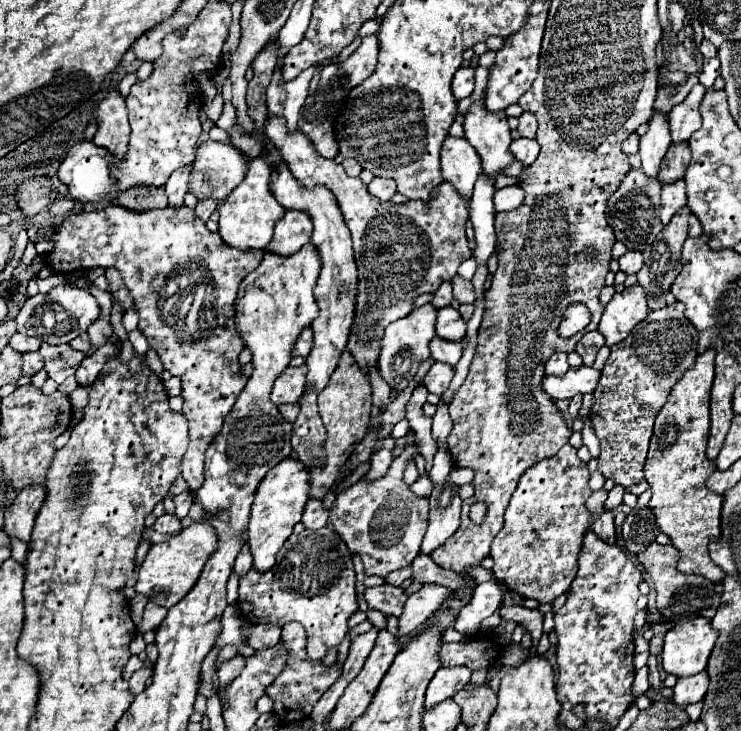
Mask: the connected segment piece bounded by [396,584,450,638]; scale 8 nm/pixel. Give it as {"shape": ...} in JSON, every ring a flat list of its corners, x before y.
{"shape":[[424,584,418,592,414,592,406,600,404,612,398,618,396,638,402,638,402,636,410,634,414,628,424,624,448,596,450,596,450,590,446,590,444,586,434,586,434,584]]}

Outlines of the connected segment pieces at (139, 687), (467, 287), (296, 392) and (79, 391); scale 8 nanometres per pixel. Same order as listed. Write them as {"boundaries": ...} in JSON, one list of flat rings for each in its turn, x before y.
{"boundaries":[[[140,668,140,670,136,670,134,674,132,674,132,678,128,680,128,688,130,688,130,692,136,696,136,694,140,694,144,688,146,688,146,678,152,674,152,670,150,668]],[[454,276,452,278,452,288,454,288,454,298,460,302,460,304,472,304,474,302,474,292,472,292,472,282,460,278,460,276]],[[288,366,274,382,272,402,276,406,294,404,304,394,304,388,306,388,306,366,300,366,300,368]],[[78,386,69,398,73,409,83,409,89,400,89,389]]]}

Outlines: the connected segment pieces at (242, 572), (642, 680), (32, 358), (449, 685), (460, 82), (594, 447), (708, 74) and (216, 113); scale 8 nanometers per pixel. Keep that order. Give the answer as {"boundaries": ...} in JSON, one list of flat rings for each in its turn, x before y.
{"boundaries":[[[244,546,240,550,240,554,238,554,238,558,236,558,234,572,242,578,242,576,246,576,246,572,250,570,250,566,252,566,252,558,250,558,250,552,248,552,248,546]],[[648,666,636,670,636,680,634,680,634,694,640,696,640,694,646,694,648,690]],[[26,352,22,360,24,360,24,370,22,370,24,376,32,376,32,374,36,374,38,370,44,368,44,366,42,366,42,358,40,358,38,352]],[[442,666,438,668,438,672,434,674,434,678,428,684,426,690,426,708,452,698,452,694,456,694,462,686,466,686,470,682,470,674,472,670,466,666]],[[458,68,452,78,452,92,456,100,470,96,474,90,474,70,472,68]],[[585,421,584,430,582,430,582,442,584,442,584,446,590,450,590,454,594,458,600,454,600,444,598,444,598,438,594,434,590,421]],[[716,58,704,60,704,68,702,68,702,74,700,74,700,84,704,88,712,88,712,84,718,76,720,76,720,62]],[[216,96,212,102,206,102,202,106,202,110,206,112,206,116,208,116,210,122,216,122,220,118,220,114,222,114,222,96]]]}

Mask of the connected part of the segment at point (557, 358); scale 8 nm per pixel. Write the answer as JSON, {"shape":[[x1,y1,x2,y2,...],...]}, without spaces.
{"shape":[[558,352,554,356,550,356,550,360,546,362,546,376,564,376,568,372,570,364,566,360,566,354]]}

